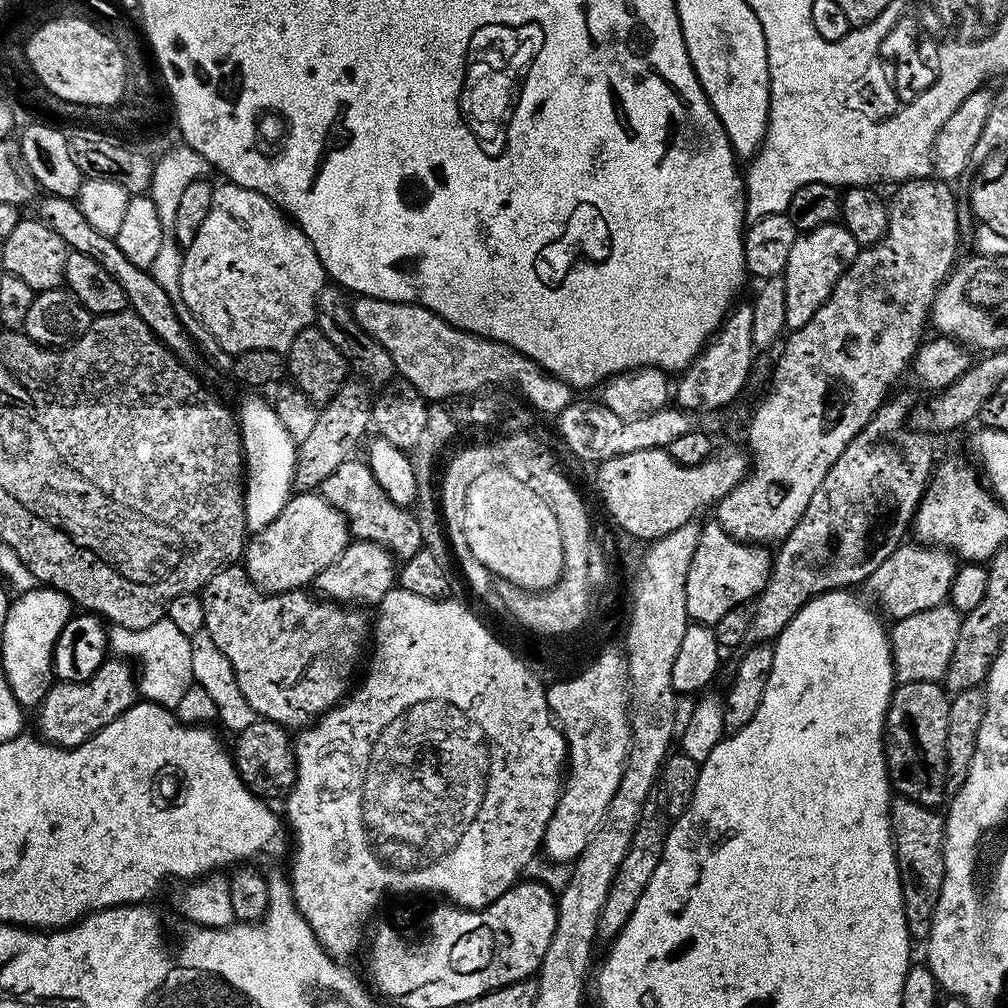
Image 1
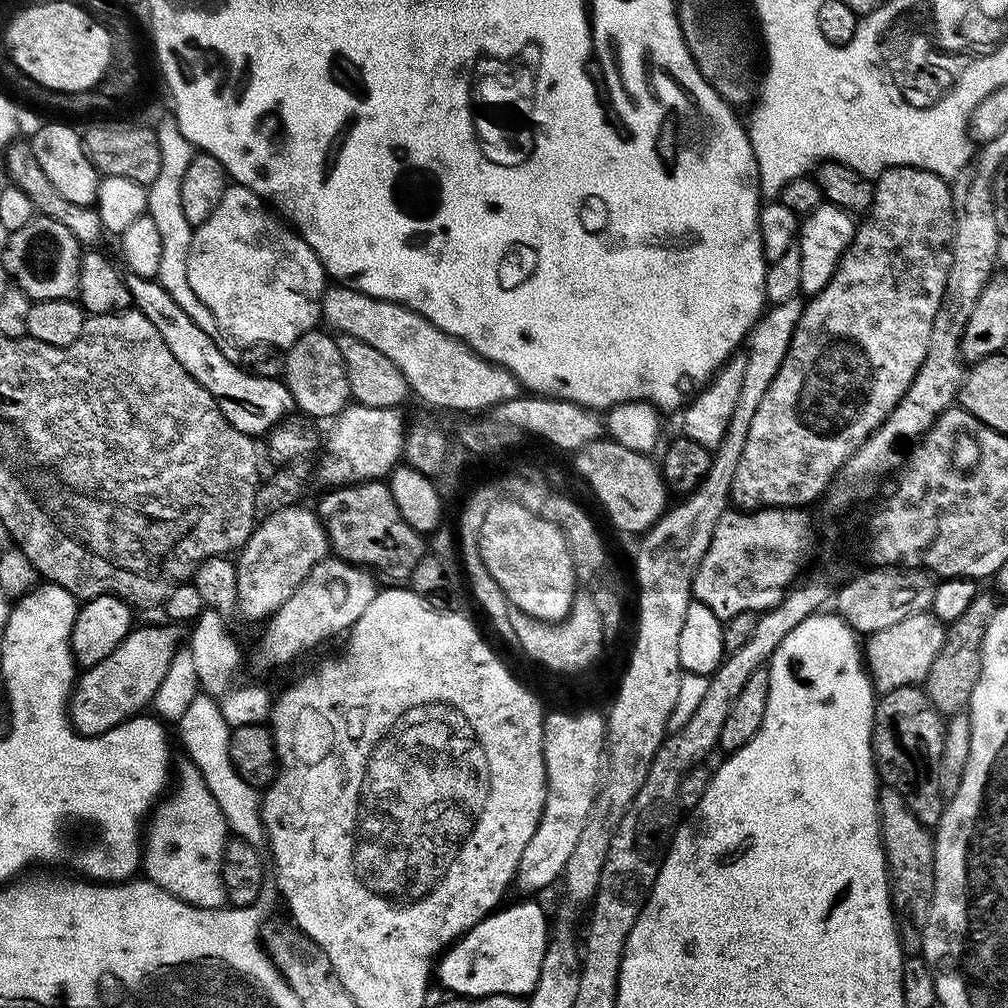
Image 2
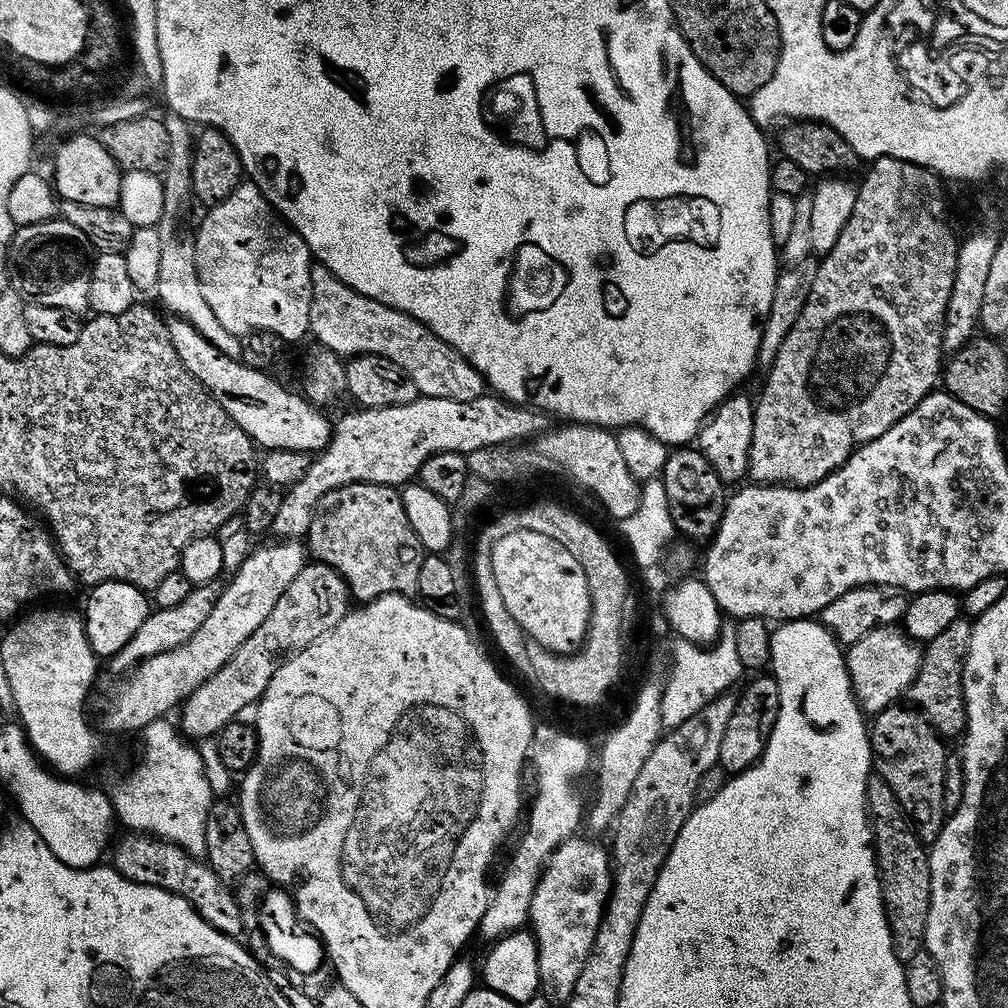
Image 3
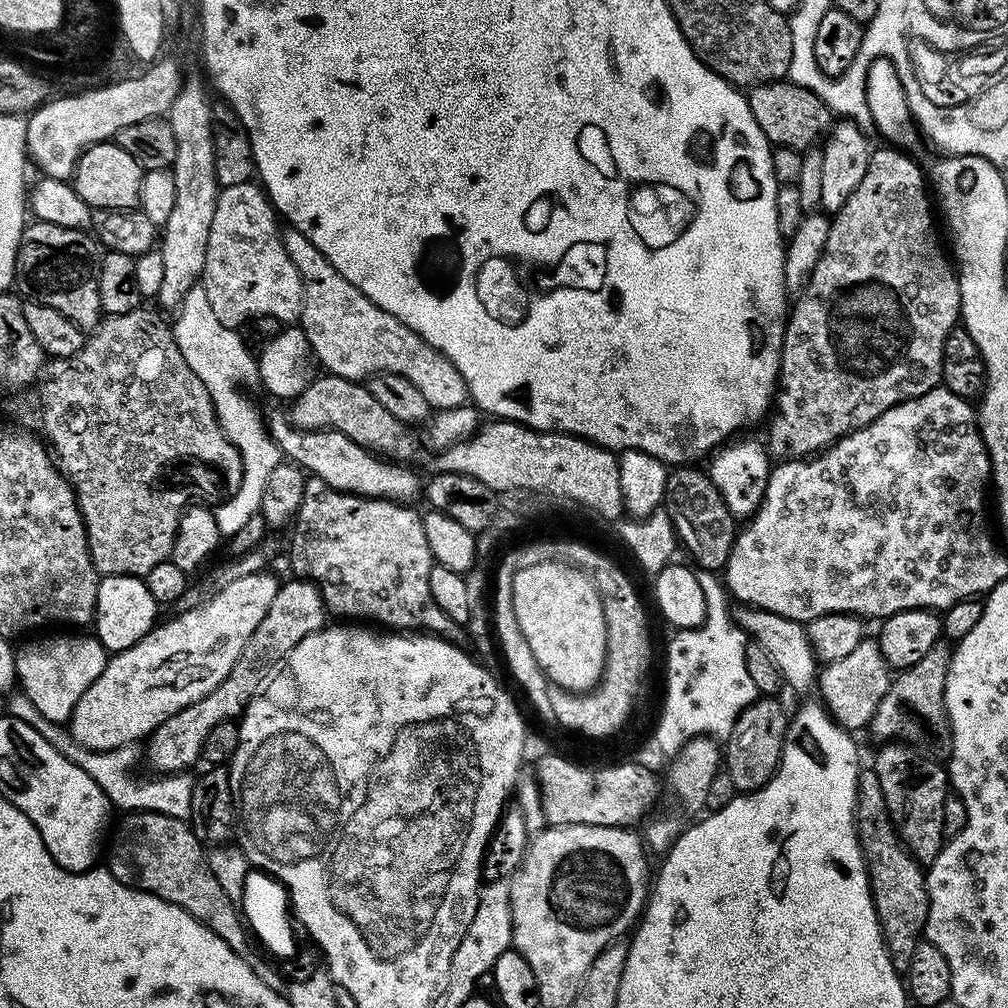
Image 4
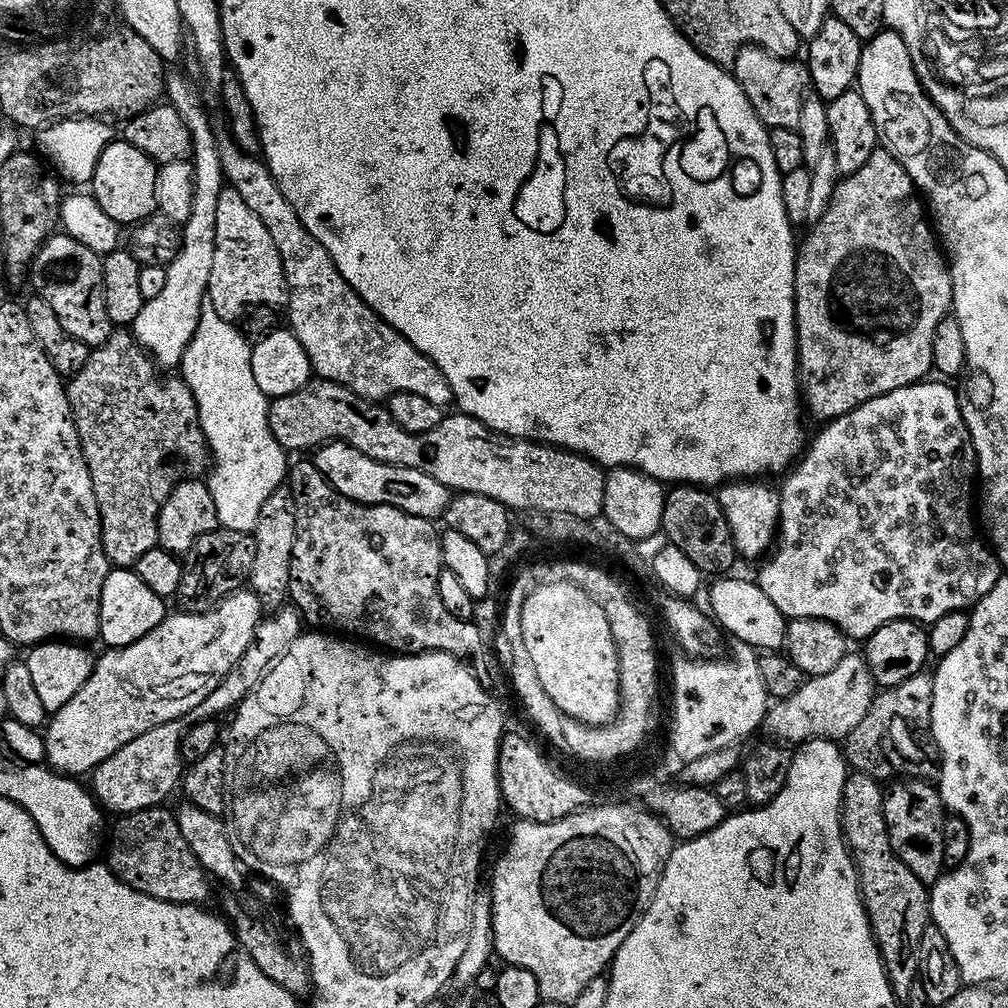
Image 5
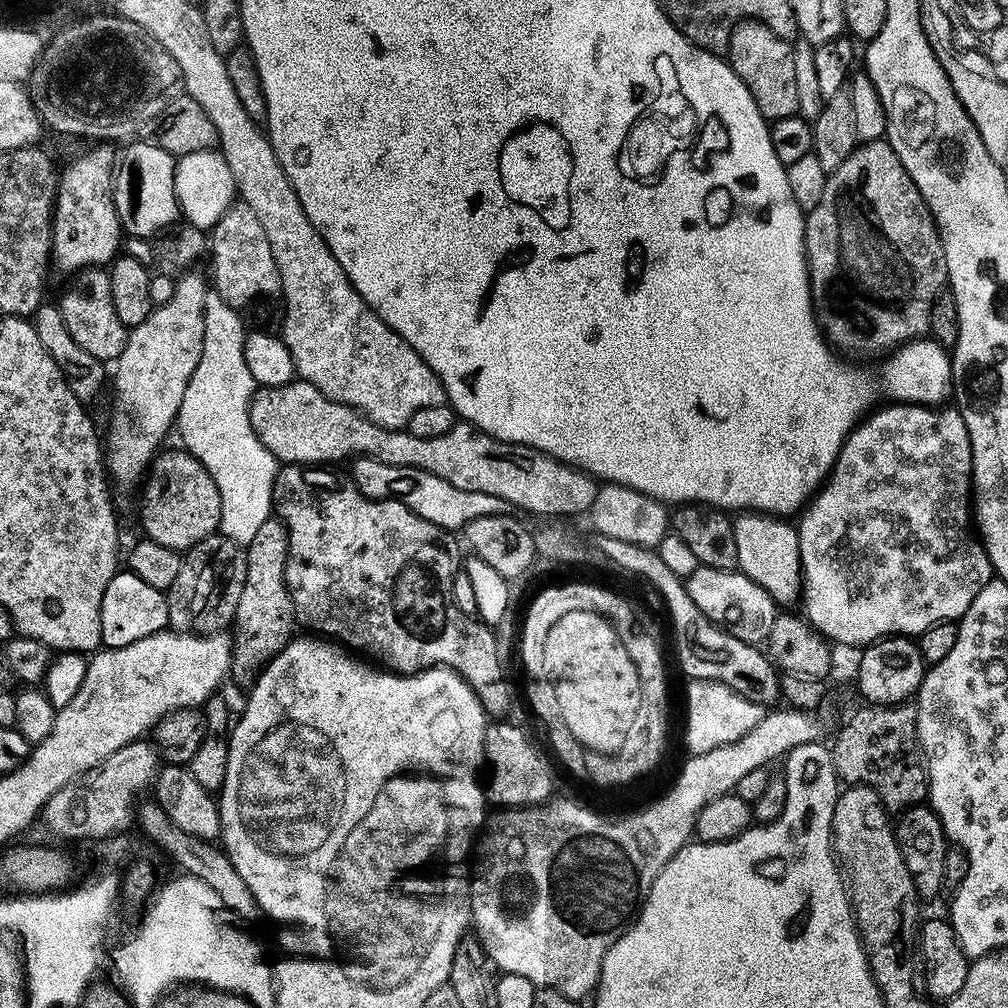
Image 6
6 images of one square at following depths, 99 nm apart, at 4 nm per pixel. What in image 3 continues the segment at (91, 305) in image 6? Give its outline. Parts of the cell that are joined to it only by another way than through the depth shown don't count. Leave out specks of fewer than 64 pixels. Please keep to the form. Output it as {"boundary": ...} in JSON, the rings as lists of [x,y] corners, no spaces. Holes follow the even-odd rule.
{"boundary":[[[53,218],[37,224],[21,224],[13,231],[12,240],[8,244],[8,284],[18,290],[18,294],[22,294],[25,304],[58,306],[62,310],[84,314],[89,311],[93,259],[94,249],[86,234],[82,234],[82,230],[78,230],[78,226],[74,226],[69,220]]]}

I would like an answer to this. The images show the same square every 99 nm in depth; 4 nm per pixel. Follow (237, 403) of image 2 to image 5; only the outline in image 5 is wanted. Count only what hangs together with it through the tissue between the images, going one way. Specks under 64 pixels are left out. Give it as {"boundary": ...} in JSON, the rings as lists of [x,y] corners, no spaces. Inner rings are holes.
{"boundary":[[[332,440],[329,444],[320,445],[315,449],[314,463],[324,479],[334,490],[338,490],[338,494],[359,504],[394,506],[406,514],[414,514],[431,521],[433,518],[443,517],[450,503],[450,489],[442,486],[442,482],[430,478],[430,474],[378,462],[362,454],[362,450],[354,450],[354,446],[350,446],[345,440]]]}

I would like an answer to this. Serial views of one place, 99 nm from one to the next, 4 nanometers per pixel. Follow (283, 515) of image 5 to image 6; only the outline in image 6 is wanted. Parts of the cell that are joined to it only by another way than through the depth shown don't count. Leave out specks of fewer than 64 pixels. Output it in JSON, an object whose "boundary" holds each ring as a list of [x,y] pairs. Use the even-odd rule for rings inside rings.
{"boundary":[[[269,518],[269,520],[267,520],[267,521],[266,521],[266,522],[262,522],[262,526],[261,526],[261,528],[260,528],[260,529],[258,529],[258,534],[254,534],[254,538],[253,538],[253,539],[252,539],[252,540],[251,540],[251,542],[250,542],[250,543],[248,543],[248,544],[247,544],[247,545],[246,545],[246,551],[247,551],[247,553],[248,553],[248,557],[247,557],[247,558],[246,558],[246,586],[242,586],[242,598],[238,598],[238,610],[237,610],[237,611],[236,611],[236,614],[235,614],[235,617],[234,617],[234,629],[235,629],[235,628],[236,628],[236,632],[235,632],[235,631],[234,631],[234,643],[233,643],[233,646],[232,646],[232,666],[231,666],[231,669],[230,669],[230,680],[233,680],[233,682],[234,682],[234,683],[236,683],[236,684],[245,684],[245,686],[248,686],[248,685],[251,685],[251,684],[252,684],[252,683],[253,683],[253,681],[255,681],[255,679],[256,679],[256,677],[257,677],[257,675],[258,675],[258,673],[259,673],[259,672],[260,672],[260,671],[261,671],[261,669],[263,669],[263,667],[264,667],[264,665],[265,665],[265,664],[267,664],[267,663],[268,663],[268,661],[269,661],[269,660],[271,660],[271,659],[272,659],[272,657],[273,657],[273,656],[276,656],[276,655],[278,655],[278,654],[279,654],[279,653],[280,653],[280,651],[281,651],[281,650],[282,650],[282,649],[283,649],[283,648],[284,648],[284,647],[286,647],[286,645],[288,645],[288,643],[289,643],[289,642],[290,642],[290,641],[291,641],[291,640],[292,640],[292,639],[293,639],[293,638],[294,638],[294,636],[293,636],[293,633],[295,633],[295,632],[292,632],[292,631],[294,631],[294,630],[295,630],[295,628],[298,628],[298,617],[297,617],[297,614],[296,614],[296,611],[294,611],[294,609],[292,609],[292,599],[291,599],[291,598],[290,598],[290,594],[289,594],[289,593],[288,593],[288,587],[287,587],[287,586],[286,586],[286,558],[287,558],[287,557],[288,557],[288,528],[287,528],[287,527],[286,527],[286,525],[284,525],[284,524],[283,524],[283,522],[282,522],[282,521],[280,521],[280,519],[278,519],[278,518]],[[272,620],[284,620],[284,628],[285,628],[285,630],[286,630],[286,631],[288,631],[288,632],[292,632],[292,633],[288,633],[288,632],[284,632],[284,633],[282,633],[282,634],[281,634],[281,636],[271,636],[271,634],[270,634],[270,633],[268,633],[268,627],[270,627],[270,626],[271,626],[271,624],[272,624]]]}

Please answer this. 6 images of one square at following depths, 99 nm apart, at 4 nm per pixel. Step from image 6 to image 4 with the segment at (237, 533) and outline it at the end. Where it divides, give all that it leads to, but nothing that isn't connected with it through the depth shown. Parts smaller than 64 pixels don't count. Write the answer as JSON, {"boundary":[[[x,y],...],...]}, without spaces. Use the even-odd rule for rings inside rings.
{"boundary":[[[197,286],[184,295],[184,301],[175,313],[176,324],[171,325],[172,336],[176,340],[178,350],[182,350],[182,358],[202,378],[210,398],[214,402],[214,410],[222,430],[228,441],[238,450],[242,458],[242,482],[233,496],[215,505],[216,521],[221,537],[231,538],[252,516],[260,511],[262,489],[274,466],[282,462],[280,447],[272,440],[265,417],[248,401],[240,384],[255,385],[258,380],[258,360],[250,351],[236,328],[228,328],[214,315],[210,306],[210,298],[206,298],[203,286]]]}

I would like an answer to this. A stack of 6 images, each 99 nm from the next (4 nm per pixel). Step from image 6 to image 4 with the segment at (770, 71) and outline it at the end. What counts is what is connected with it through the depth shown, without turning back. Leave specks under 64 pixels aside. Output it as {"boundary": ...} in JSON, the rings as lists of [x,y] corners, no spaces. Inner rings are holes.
{"boundary":[[[787,79],[755,85],[747,93],[747,98],[750,114],[754,114],[754,122],[758,122],[762,134],[766,134],[769,144],[773,146],[790,146],[805,153],[831,129],[834,123],[834,114],[828,109],[825,101],[820,100],[810,90]]]}

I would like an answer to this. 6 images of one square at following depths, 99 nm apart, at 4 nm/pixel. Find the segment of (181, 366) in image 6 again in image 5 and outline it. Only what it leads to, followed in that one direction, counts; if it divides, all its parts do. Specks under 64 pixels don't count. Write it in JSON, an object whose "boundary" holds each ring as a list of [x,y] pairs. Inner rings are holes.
{"boundary":[[[169,75],[166,80],[166,100],[180,111],[184,125],[188,128],[190,141],[190,163],[194,191],[190,218],[182,221],[180,228],[180,248],[176,257],[166,265],[166,283],[158,298],[144,301],[138,318],[130,326],[130,331],[145,352],[161,369],[172,370],[184,357],[190,338],[198,326],[202,306],[206,303],[210,269],[214,266],[214,234],[218,218],[218,194],[225,187],[224,171],[218,158],[217,133],[212,133],[212,124],[208,121],[208,112],[200,105],[200,96],[196,88],[184,76]]]}

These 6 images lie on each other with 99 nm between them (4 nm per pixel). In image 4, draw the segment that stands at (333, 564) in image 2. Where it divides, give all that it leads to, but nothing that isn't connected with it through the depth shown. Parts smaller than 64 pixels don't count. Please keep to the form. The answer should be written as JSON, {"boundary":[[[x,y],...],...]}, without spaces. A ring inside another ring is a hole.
{"boundary":[[[288,578],[281,583],[274,594],[274,602],[270,610],[266,610],[266,618],[258,622],[258,630],[246,642],[238,662],[230,670],[230,674],[210,694],[198,698],[190,706],[178,710],[178,714],[170,714],[162,726],[153,730],[147,737],[148,764],[156,774],[187,773],[195,766],[196,760],[202,757],[202,746],[210,730],[218,726],[218,722],[236,720],[243,713],[245,706],[252,701],[265,684],[272,679],[274,673],[283,665],[285,658],[310,634],[325,627],[326,609],[320,592],[309,580]]]}

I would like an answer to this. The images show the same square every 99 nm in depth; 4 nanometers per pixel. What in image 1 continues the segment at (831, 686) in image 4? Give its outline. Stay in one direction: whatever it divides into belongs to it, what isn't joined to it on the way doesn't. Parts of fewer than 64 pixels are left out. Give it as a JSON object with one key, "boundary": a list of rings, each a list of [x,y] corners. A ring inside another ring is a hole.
{"boundary":[[[945,602],[930,610],[918,610],[918,614],[910,614],[910,618],[895,621],[890,628],[895,679],[901,684],[927,680],[943,681],[950,666],[950,654],[954,654],[954,642],[958,642],[961,619],[961,613],[951,603]]]}

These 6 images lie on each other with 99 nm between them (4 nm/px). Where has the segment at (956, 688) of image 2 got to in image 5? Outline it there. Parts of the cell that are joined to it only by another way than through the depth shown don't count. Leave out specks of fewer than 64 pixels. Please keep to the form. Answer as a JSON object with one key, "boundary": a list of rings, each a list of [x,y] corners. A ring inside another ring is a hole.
{"boundary":[[[927,671],[914,674],[914,678],[906,678],[906,682],[898,682],[898,686],[890,686],[877,691],[870,702],[870,710],[866,710],[866,718],[850,730],[850,734],[842,741],[842,751],[847,767],[853,772],[870,774],[881,782],[892,782],[897,778],[931,781],[938,772],[938,760],[934,755],[934,745],[928,735],[931,733],[930,706],[932,705],[932,677]]]}

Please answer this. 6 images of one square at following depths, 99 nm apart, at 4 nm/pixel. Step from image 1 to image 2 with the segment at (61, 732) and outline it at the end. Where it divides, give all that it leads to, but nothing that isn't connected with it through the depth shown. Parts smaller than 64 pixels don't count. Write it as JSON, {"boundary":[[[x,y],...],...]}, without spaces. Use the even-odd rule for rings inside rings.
{"boundary":[[[164,624],[133,627],[128,637],[114,646],[114,650],[110,650],[110,654],[106,654],[102,662],[83,669],[75,677],[68,697],[68,719],[80,735],[100,736],[114,726],[141,715],[151,705],[156,691],[160,689],[162,678],[166,678],[166,670],[178,651],[177,629]]]}

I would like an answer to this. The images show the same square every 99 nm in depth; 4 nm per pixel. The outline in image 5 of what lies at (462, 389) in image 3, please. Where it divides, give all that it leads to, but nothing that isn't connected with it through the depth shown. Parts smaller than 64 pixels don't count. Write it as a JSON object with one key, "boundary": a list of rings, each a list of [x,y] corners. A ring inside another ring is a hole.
{"boundary":[[[228,134],[221,135],[217,139],[216,145],[225,181],[234,190],[238,190],[238,194],[242,194],[242,202],[246,202],[246,206],[250,206],[250,210],[254,210],[254,214],[258,214],[258,218],[262,218],[262,226],[266,226],[270,238],[274,238],[274,246],[278,250],[278,258],[282,258],[282,270],[288,283],[286,324],[296,335],[298,342],[302,342],[302,350],[306,350],[306,354],[310,358],[313,373],[319,379],[338,382],[367,400],[384,402],[389,396],[399,392],[409,392],[410,394],[422,394],[422,398],[427,398],[428,401],[441,406],[451,405],[453,399],[450,382],[446,382],[442,370],[438,370],[435,362],[426,358],[426,354],[417,350],[405,336],[398,334],[398,330],[391,328],[353,290],[350,282],[346,282],[346,278],[342,278],[342,274],[338,274],[338,266],[334,266],[330,254],[326,254],[326,246],[322,246],[322,242],[318,242],[318,238],[314,238],[314,234],[310,234],[310,230],[306,230],[306,226],[302,226],[302,218],[298,218],[294,206],[290,206],[290,202],[286,202],[286,194],[282,194],[278,182],[270,174],[268,165],[264,163],[263,159],[251,152],[243,152]]]}

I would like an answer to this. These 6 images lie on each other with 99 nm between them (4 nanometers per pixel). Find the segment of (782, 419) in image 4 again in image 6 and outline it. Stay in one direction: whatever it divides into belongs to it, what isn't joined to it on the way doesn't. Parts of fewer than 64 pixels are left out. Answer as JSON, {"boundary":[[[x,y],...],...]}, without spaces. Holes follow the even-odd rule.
{"boundary":[[[881,138],[861,143],[854,148],[849,157],[836,170],[829,173],[821,201],[814,206],[814,210],[806,214],[804,251],[808,254],[812,298],[820,327],[825,337],[845,357],[880,356],[879,358],[884,358],[895,352],[901,344],[909,344],[912,340],[919,340],[929,335],[930,310],[935,306],[936,299],[940,297],[941,292],[945,291],[948,282],[946,254],[940,241],[940,232],[936,228],[936,220],[932,216],[932,211],[922,198],[918,186],[914,186],[914,178],[910,178],[910,174],[906,174],[906,166],[902,166],[902,158],[898,158],[898,154],[894,154],[894,150],[889,146],[887,139]]]}

